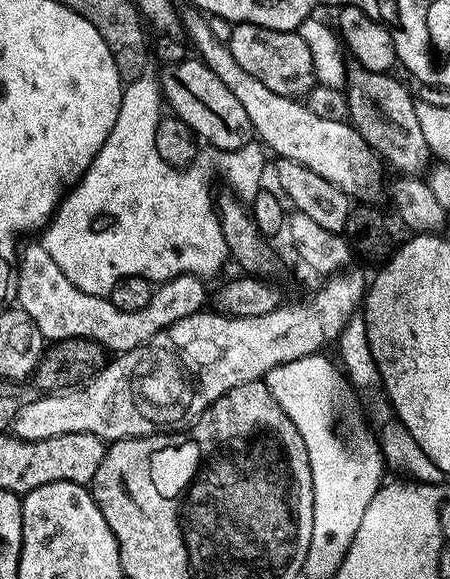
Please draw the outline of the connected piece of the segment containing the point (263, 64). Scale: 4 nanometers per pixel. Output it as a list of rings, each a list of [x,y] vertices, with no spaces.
[[[253,23],[235,24],[232,29],[229,38],[227,37],[227,45],[234,61],[247,74],[252,74],[263,85],[268,86],[269,90],[295,98],[313,85],[315,79],[312,60],[300,33],[275,31]]]

